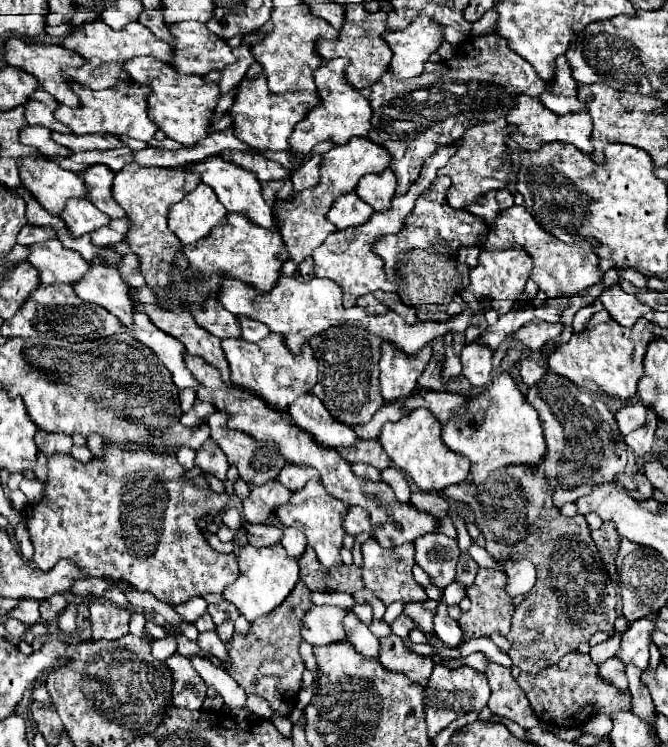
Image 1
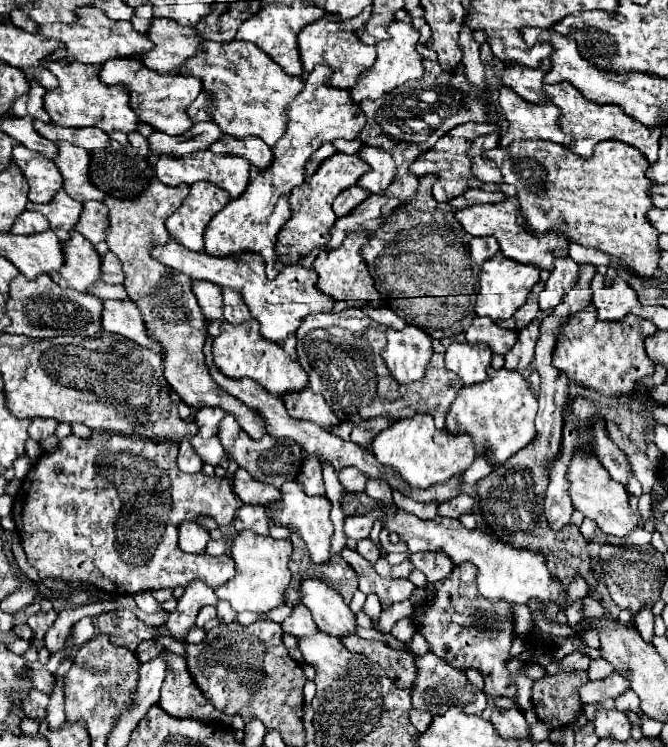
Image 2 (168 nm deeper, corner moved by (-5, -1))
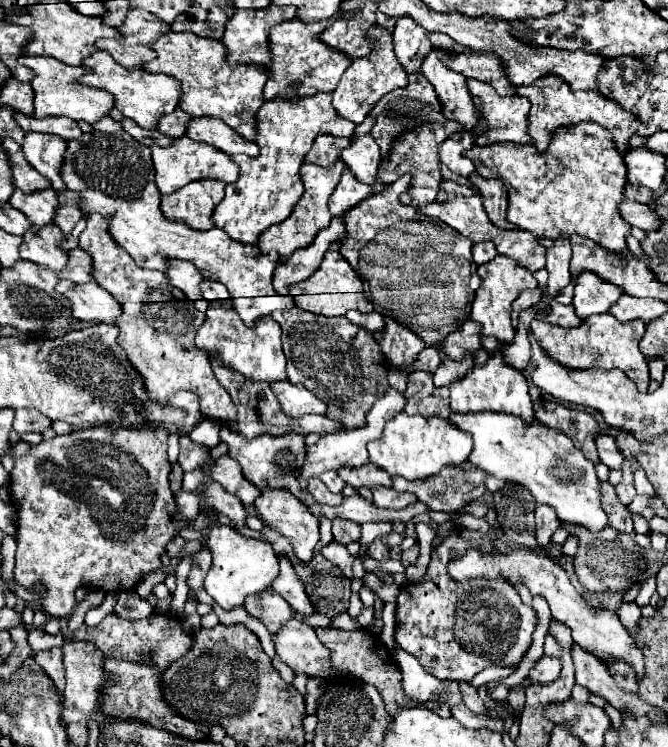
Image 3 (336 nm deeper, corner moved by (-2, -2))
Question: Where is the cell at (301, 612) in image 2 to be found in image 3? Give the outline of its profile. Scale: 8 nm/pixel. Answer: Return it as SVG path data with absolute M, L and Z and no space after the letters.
M263 592L261 594L261 606L263 606L263 624L269 632L279 632L287 620L293 618L293 608L275 592Z

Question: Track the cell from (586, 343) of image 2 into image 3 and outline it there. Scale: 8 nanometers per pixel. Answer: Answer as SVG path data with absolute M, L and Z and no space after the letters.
M599 314L591 316L581 326L577 328L563 328L563 326L553 326L549 322L533 320L531 324L533 336L539 342L539 346L547 352L547 356L555 362L559 362L565 368L575 368L575 370L589 370L589 368L601 368L601 370L611 370L619 368L623 370L641 392L647 392L649 386L649 366L647 358L639 350L639 340L645 332L645 322L643 320L631 320L631 322L619 322L615 316Z

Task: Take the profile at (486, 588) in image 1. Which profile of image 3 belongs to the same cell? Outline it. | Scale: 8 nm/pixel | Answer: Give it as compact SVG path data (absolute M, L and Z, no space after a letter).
M457 528L435 546L425 580L421 584L403 584L403 592L397 600L397 644L441 680L469 682L491 664L517 664L531 646L531 634L537 624L535 610L521 602L511 584L503 584L501 580L459 584L447 576L447 560L463 554L469 546L483 552L498 552L487 536Z

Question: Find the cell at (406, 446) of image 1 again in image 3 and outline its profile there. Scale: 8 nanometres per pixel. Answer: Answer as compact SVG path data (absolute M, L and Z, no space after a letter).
M399 412L393 420L387 422L383 436L367 444L367 450L369 450L369 460L375 466L383 468L391 476L399 474L415 482L415 480L425 480L429 476L435 476L447 466L467 462L473 450L473 438L471 434L459 430L449 420L425 420L419 414L409 416L405 412Z

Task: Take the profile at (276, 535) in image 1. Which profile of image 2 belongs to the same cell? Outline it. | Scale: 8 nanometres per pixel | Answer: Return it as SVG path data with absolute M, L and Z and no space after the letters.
M242 505L238 509L238 515L234 517L234 527L236 531L250 529L256 535L268 535L268 515L264 507L254 507L254 505Z

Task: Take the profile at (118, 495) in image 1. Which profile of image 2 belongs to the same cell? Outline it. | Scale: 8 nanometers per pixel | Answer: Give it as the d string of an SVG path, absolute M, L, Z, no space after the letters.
M92 433L88 439L80 439L76 435L68 435L66 439L58 441L58 447L54 451L44 451L28 471L28 475L22 481L22 487L16 493L14 505L12 505L12 517L16 523L16 531L22 539L22 547L26 553L26 559L34 569L38 571L40 579L62 579L66 583L70 581L82 581L92 583L92 587L106 591L110 595L134 595L140 591L154 591L154 589L174 589L174 587L186 587L194 579L206 581L210 587L220 587L222 583L230 581L234 577L234 561L228 559L228 555L210 557L210 555L192 555L184 553L178 547L178 527L184 521L196 521L198 517L211 517L219 526L230 524L238 509L238 499L232 491L232 485L228 479L218 479L216 475L208 477L204 473L182 473L176 465L178 455L178 441L174 439L134 439L134 437L122 437L122 435L110 435L110 433Z

